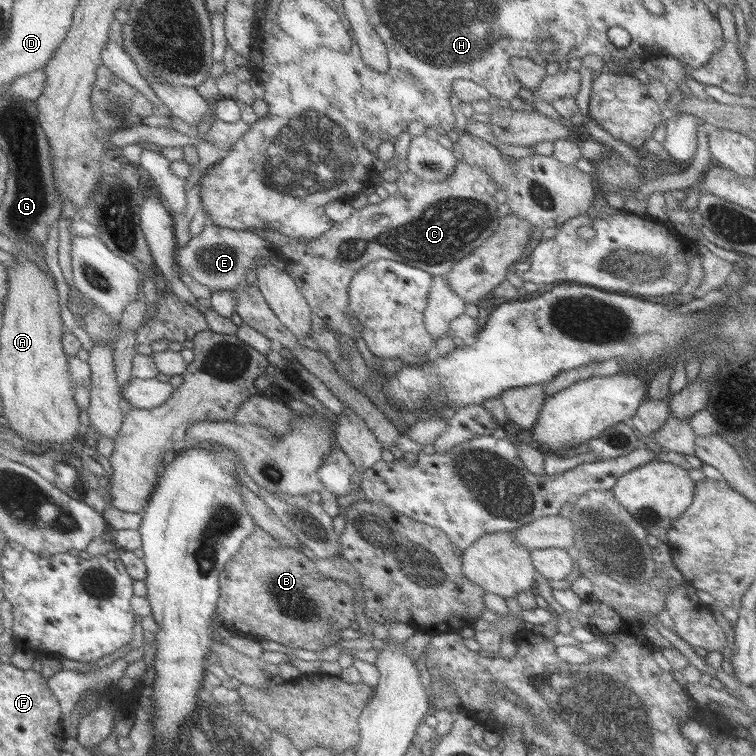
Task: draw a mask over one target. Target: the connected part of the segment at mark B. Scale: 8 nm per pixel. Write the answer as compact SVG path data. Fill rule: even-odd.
M255 527L248 535L247 538L239 545L237 552L224 564L224 568L218 576L218 591L219 596L214 608L214 613L219 614L222 620L222 626L229 630L231 634L245 637L251 640L271 640L271 642L277 642L277 644L283 644L287 648L303 648L303 650L311 650L314 652L318 646L331 646L337 644L341 640L338 636L340 630L349 627L349 622L355 620L355 613L353 612L353 593L352 589L346 582L336 581L327 577L324 577L314 567L314 562L307 559L301 551L294 548L289 548L278 543L274 538L271 538L264 530L259 527Z

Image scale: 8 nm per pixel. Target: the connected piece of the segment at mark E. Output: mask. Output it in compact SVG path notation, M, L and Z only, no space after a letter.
M215 224L206 225L199 235L190 238L182 248L175 246L173 260L179 274L187 274L193 282L205 286L211 293L231 290L244 281L245 272L255 267L261 258L273 257L275 249L249 229L235 230L221 228Z

